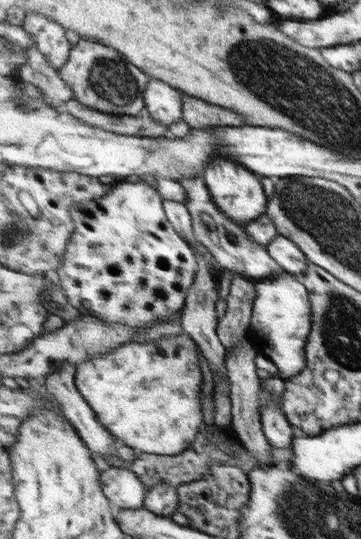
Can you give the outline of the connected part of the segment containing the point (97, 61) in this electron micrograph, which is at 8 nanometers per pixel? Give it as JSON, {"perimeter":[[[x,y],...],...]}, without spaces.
{"perimeter":[[[79,40],[71,50],[69,61],[59,72],[71,89],[74,89],[74,99],[92,110],[121,117],[146,113],[144,93],[151,77],[108,45]]]}

